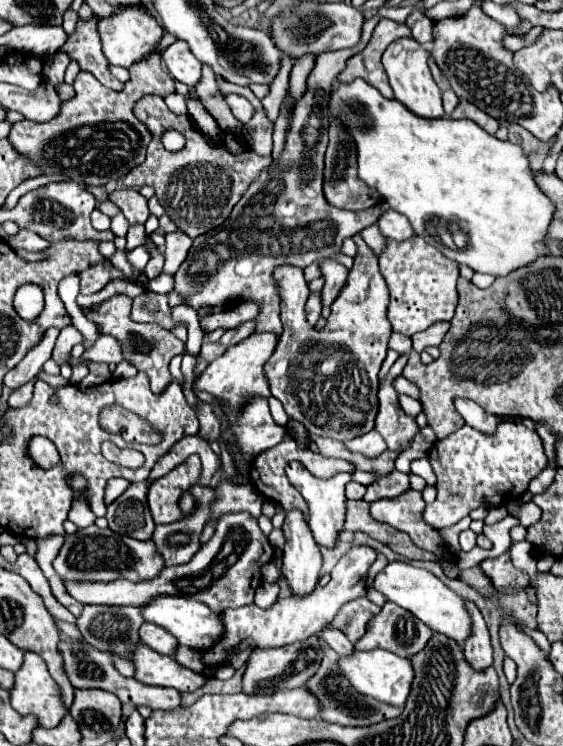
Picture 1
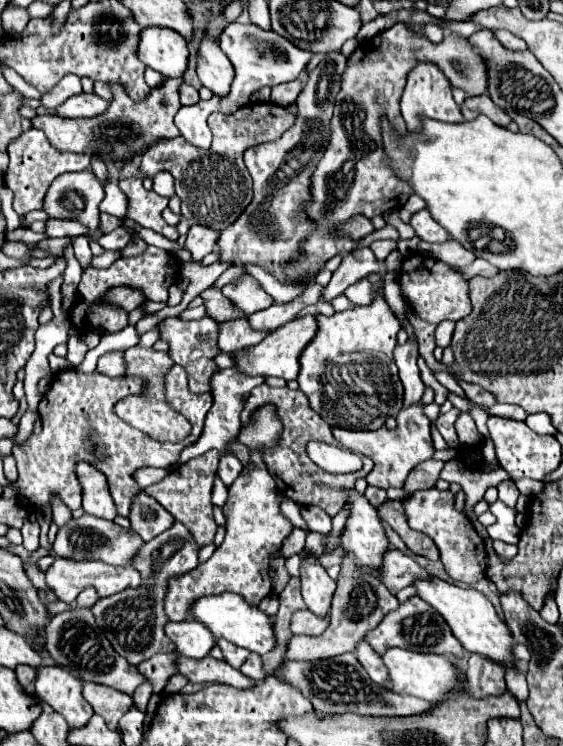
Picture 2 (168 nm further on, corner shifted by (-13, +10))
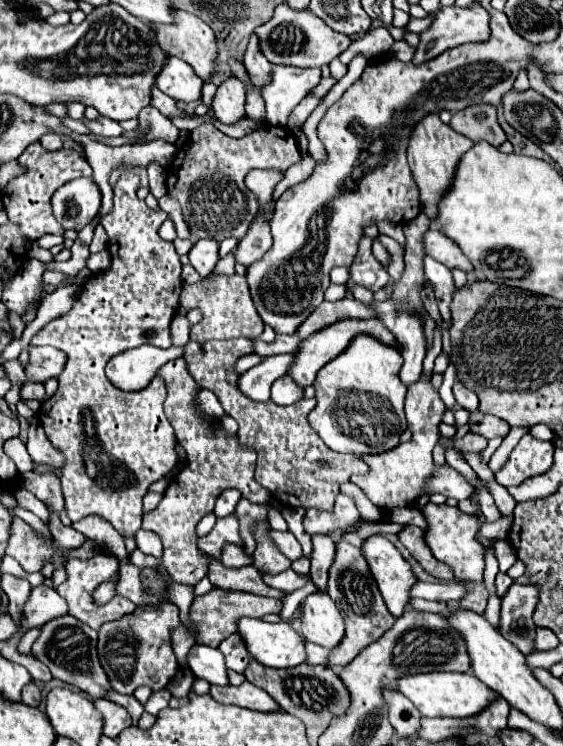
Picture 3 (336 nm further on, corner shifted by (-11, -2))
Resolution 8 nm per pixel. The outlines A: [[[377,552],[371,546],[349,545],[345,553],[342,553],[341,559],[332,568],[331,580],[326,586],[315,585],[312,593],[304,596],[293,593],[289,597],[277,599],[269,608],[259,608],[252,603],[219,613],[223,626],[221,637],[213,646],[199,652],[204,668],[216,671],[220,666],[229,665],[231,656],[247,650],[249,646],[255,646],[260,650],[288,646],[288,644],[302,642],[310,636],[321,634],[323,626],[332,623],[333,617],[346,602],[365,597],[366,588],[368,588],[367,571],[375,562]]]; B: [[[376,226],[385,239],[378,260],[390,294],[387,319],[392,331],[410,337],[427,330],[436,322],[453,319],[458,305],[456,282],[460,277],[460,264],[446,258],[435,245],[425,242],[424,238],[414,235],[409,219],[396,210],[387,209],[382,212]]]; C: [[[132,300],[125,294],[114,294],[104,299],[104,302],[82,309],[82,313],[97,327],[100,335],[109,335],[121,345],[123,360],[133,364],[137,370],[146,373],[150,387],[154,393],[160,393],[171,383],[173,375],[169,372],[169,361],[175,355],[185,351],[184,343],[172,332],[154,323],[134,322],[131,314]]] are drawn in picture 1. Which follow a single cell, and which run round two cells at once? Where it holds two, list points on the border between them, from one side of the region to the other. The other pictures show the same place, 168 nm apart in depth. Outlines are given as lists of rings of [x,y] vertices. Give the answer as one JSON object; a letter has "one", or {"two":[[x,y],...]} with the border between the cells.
{"A":"one","B":{"two":[[414,235],[403,241],[384,237]]},"C":"one"}

